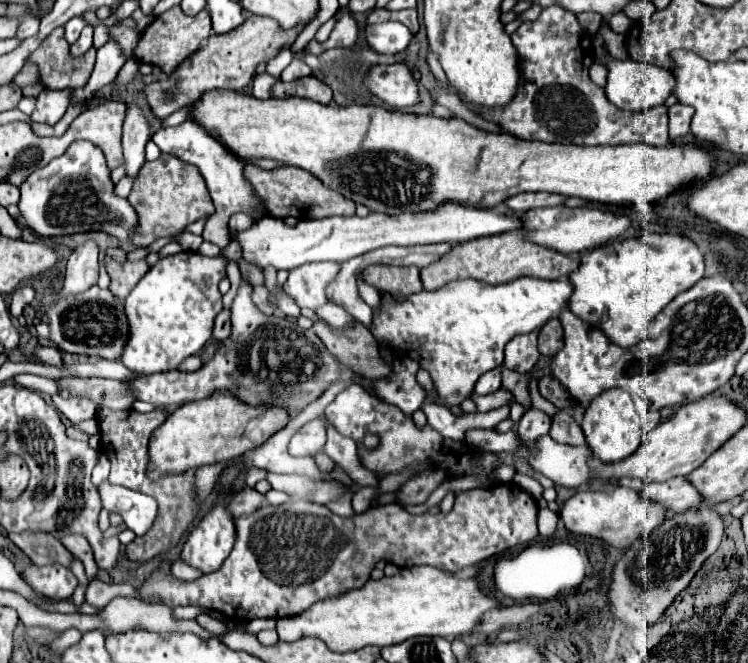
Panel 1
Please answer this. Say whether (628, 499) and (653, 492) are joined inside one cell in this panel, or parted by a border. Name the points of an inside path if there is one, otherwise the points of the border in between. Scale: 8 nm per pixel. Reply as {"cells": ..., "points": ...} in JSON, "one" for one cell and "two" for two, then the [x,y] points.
{"cells":"two","points":[[638,491],[640,497],[642,497],[644,501],[647,501],[651,504],[662,505],[662,507],[665,507],[668,511]]}

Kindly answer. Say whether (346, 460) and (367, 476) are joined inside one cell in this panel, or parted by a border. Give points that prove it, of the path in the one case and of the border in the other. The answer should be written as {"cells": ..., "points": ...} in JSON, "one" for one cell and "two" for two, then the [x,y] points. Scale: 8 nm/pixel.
{"cells":"one","points":[[356,471]]}

